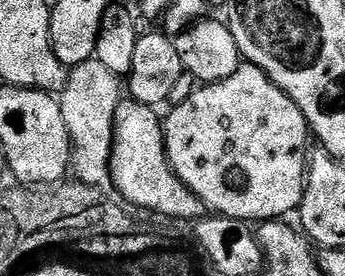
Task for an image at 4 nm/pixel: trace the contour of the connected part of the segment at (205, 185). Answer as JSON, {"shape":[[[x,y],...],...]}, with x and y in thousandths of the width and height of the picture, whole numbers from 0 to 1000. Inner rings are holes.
{"shape":[[[696,236],[675,268],[652,279],[638,301],[606,301],[568,312],[565,333],[548,351],[548,366],[525,380],[496,388],[472,446],[472,507],[484,514],[484,576],[496,587],[496,609],[507,620],[533,670],[554,688],[562,707],[583,725],[591,754],[614,768],[661,779],[678,793],[710,793],[719,801],[809,801],[832,775],[852,768],[864,754],[867,732],[878,721],[878,681],[890,674],[890,580],[896,572],[896,464],[872,395],[838,348],[780,283],[751,243],[725,236]]]}

